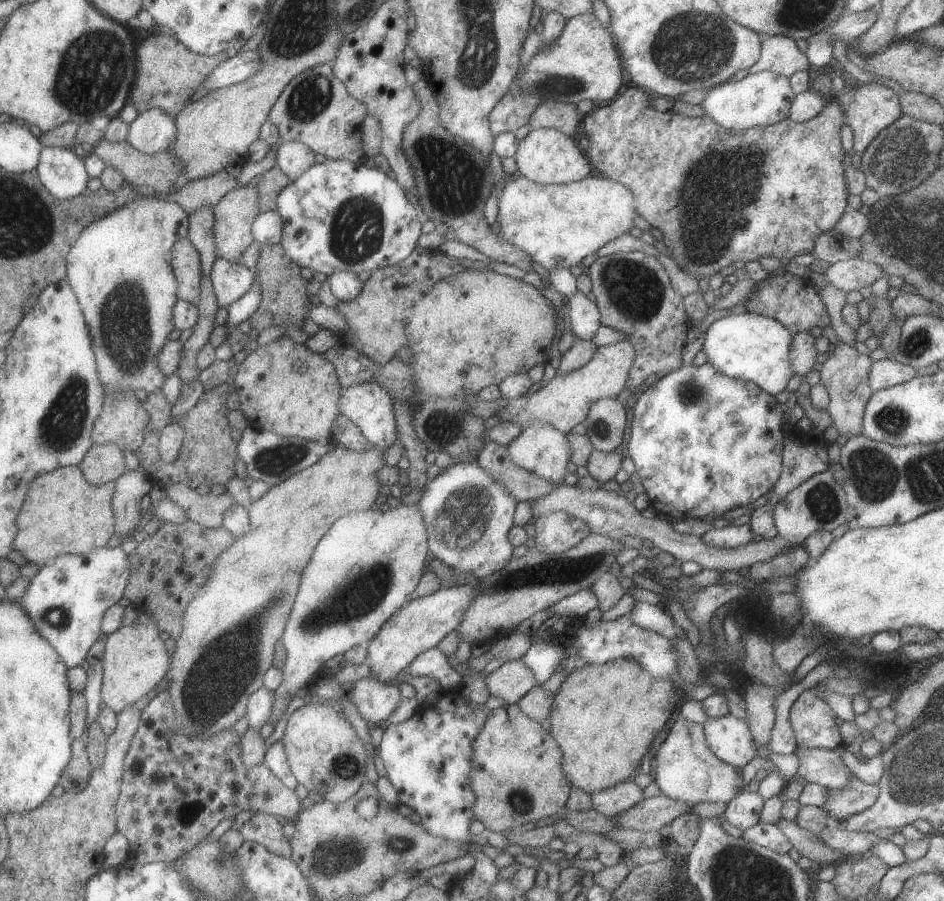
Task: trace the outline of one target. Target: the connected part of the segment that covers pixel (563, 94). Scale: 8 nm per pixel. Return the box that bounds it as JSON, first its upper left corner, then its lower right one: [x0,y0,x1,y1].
[488,13,621,136]

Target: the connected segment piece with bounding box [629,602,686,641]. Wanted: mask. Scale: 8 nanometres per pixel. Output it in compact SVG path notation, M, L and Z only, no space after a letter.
M635 602L629 614L634 624L643 629L653 630L669 641L686 638L685 632L675 624L663 605L651 606L651 604Z

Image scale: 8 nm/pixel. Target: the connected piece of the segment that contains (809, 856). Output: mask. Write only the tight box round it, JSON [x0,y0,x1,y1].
[776,818,847,865]

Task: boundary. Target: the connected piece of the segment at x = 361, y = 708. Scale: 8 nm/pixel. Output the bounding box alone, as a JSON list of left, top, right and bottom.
[347,678,401,727]

